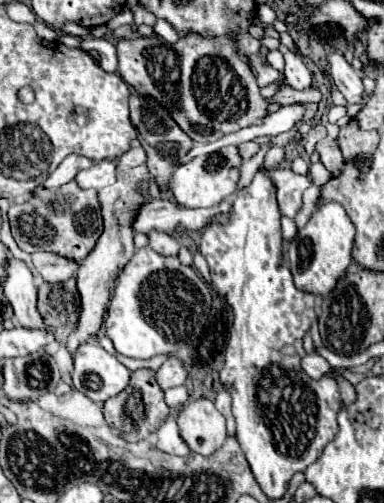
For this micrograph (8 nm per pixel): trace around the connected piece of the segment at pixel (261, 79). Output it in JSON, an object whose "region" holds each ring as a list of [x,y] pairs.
{"region":[[[248,57],[248,61],[250,61],[250,65],[252,65],[252,71],[254,71],[256,81],[258,81],[260,87],[268,87],[268,85],[272,85],[272,83],[276,83],[276,85],[280,85],[280,87],[286,87],[286,79],[282,77],[280,71],[276,71],[274,67],[266,67],[266,65],[262,63],[262,59],[250,59],[250,57]]]}

